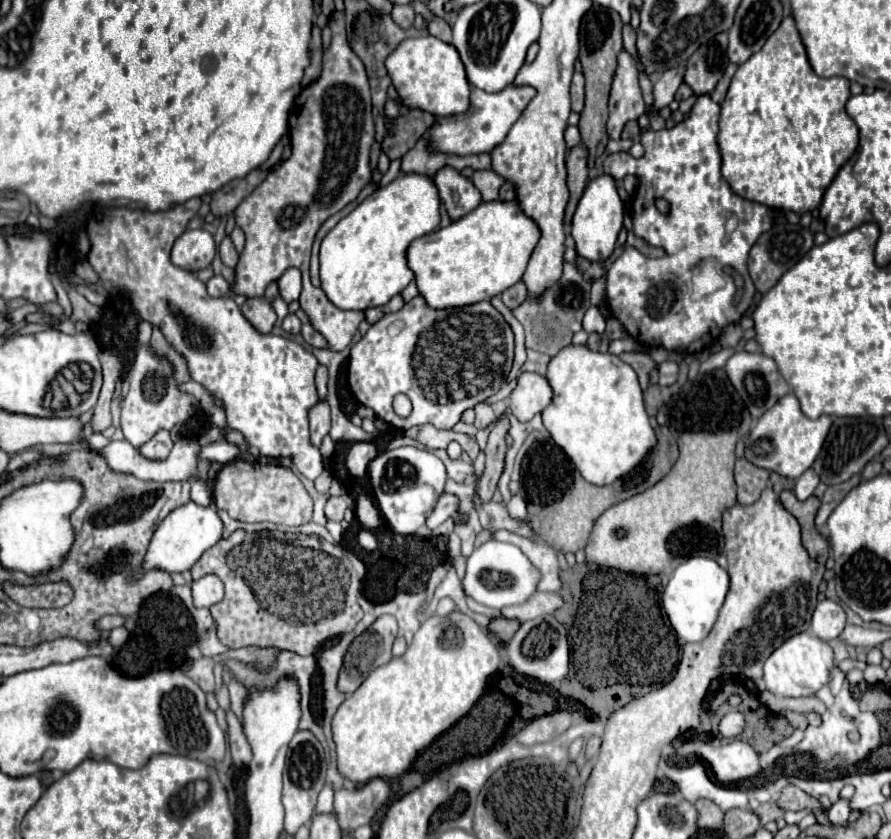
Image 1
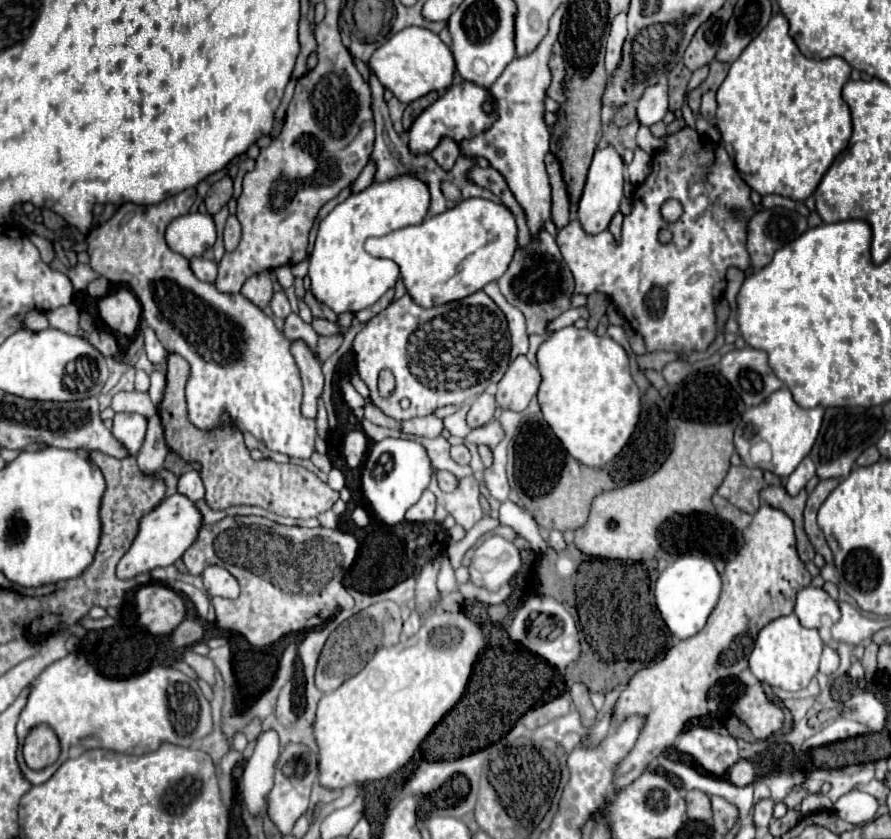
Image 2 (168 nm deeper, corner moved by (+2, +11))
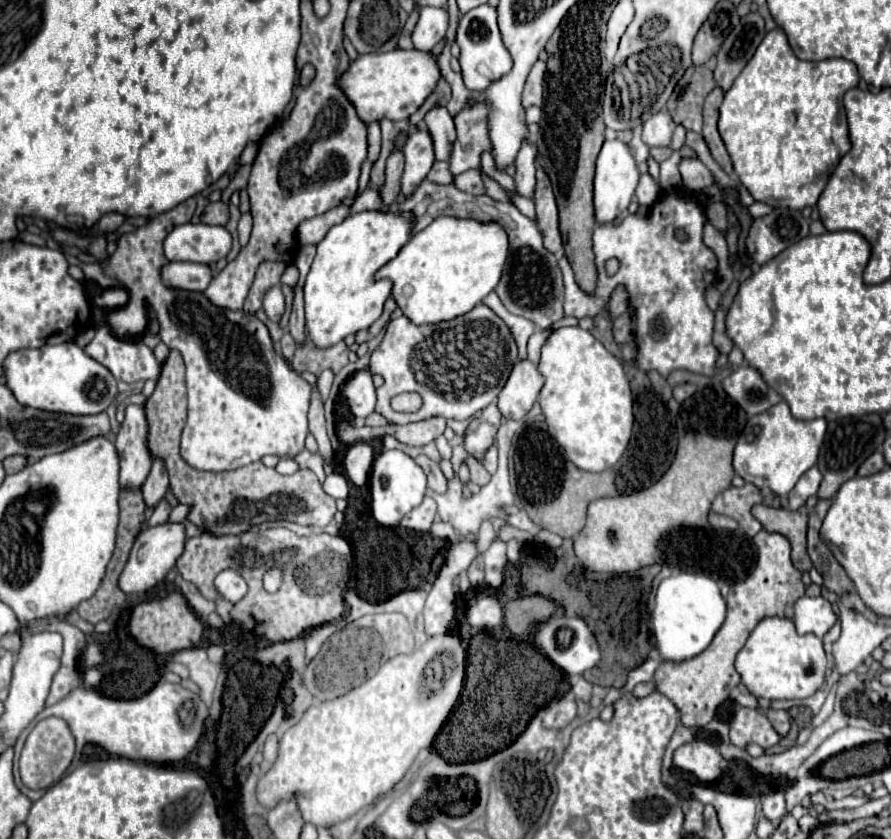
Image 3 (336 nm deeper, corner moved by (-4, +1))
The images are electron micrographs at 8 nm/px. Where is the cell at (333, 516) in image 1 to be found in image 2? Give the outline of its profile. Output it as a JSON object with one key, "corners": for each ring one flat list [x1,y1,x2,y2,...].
{"corners":[[170,354,168,358,168,384,164,392,164,400,160,404,160,418,164,424,164,434,170,450,180,454,184,460,198,460,202,464,202,480,206,486,206,502,212,508,228,508,228,506,260,506,264,510,308,520,314,518,334,506,340,498,336,490,328,484,320,482,312,472,296,464,278,464,270,458,254,460,244,444,242,432,238,432,228,412,222,412,220,422,212,430,196,428,188,418,186,408,186,384,190,378,190,364,182,360,182,356]]}

